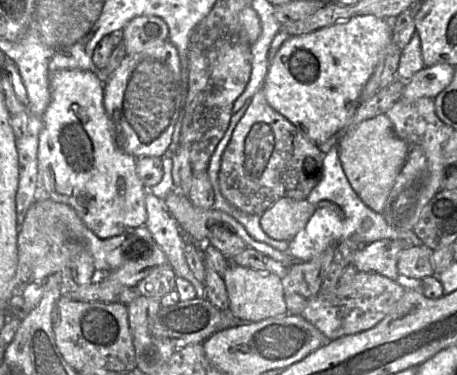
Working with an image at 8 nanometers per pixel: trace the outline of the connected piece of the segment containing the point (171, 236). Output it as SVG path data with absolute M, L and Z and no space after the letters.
M147 192L145 196L147 219L145 226L150 231L154 242L165 253L169 265L177 277L189 281L197 296L204 296L204 284L191 272L185 258L186 236L170 214L164 200Z

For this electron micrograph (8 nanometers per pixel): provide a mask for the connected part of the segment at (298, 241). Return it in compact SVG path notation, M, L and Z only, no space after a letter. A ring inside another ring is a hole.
M333 146L325 155L322 167L322 177L312 189L307 201L314 206L314 212L305 228L289 242L288 254L296 262L306 262L318 257L330 245L351 238L368 245L381 239L405 240L409 246L421 246L422 241L413 230L396 230L391 227L383 215L366 206L351 187L339 158L337 146ZM363 220L372 220L372 226L365 231Z

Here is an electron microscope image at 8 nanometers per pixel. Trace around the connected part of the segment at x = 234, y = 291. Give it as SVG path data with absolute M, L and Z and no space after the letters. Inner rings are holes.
M230 263L222 274L222 278L229 299L228 309L239 322L258 322L288 314L282 281L277 275Z

